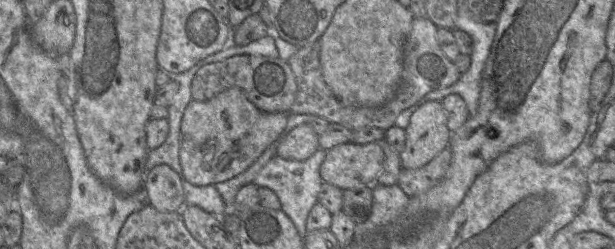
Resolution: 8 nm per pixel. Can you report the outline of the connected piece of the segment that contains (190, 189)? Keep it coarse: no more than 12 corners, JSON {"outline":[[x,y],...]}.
{"outline":[[178,177],[185,204],[223,217],[225,204],[215,186],[194,186]]}

